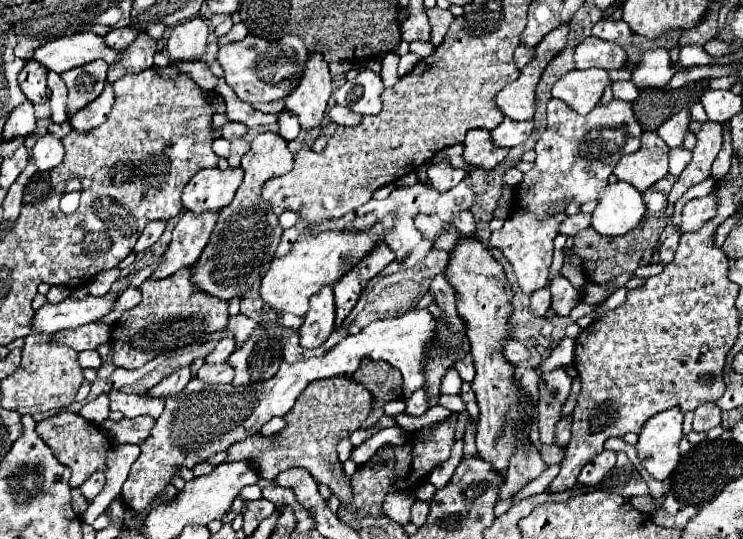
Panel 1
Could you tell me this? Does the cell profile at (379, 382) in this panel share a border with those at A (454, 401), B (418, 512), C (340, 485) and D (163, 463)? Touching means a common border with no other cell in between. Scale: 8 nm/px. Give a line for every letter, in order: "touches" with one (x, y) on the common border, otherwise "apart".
A: apart
B: apart
C: touches (369, 392)
D: touches (389, 364)

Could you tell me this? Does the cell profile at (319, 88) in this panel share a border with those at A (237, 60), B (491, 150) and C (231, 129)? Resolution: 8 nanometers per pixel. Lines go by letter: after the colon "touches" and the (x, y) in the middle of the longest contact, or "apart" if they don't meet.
A: touches (300, 76)
B: apart
C: apart

